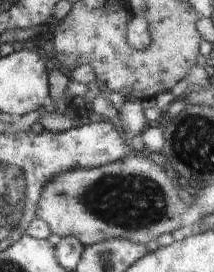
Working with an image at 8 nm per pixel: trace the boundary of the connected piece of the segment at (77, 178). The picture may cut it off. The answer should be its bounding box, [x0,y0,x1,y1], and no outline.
[35,150,182,247]

